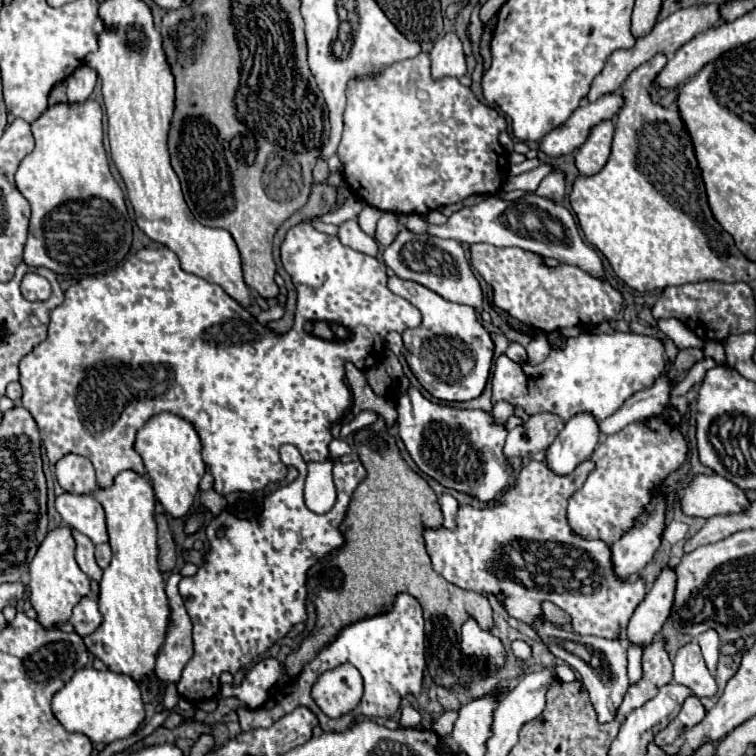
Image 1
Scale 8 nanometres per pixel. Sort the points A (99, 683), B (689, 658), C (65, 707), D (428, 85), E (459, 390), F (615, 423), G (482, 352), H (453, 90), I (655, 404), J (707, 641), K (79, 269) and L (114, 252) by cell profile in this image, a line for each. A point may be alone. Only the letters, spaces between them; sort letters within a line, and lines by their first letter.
A C
B
D H
E G
F I
J
K L

